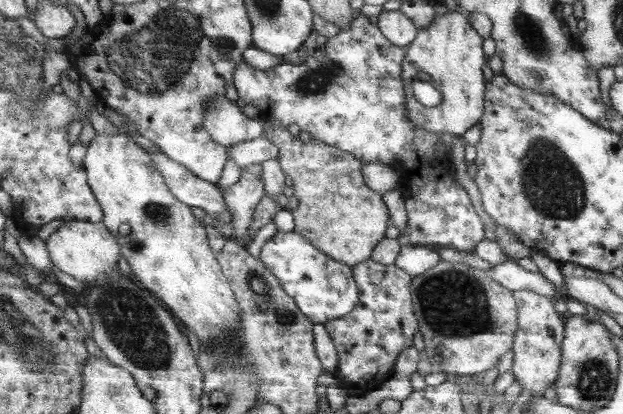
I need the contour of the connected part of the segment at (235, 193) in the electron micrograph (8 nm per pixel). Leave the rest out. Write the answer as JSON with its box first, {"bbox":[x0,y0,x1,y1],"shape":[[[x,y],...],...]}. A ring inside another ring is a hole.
{"bbox":[223,169,266,248],"shape":[[[245,169],[241,180],[224,190],[223,194],[234,225],[234,233],[231,237],[241,246],[248,248],[246,236],[250,234],[258,204],[266,194],[261,173]]]}

